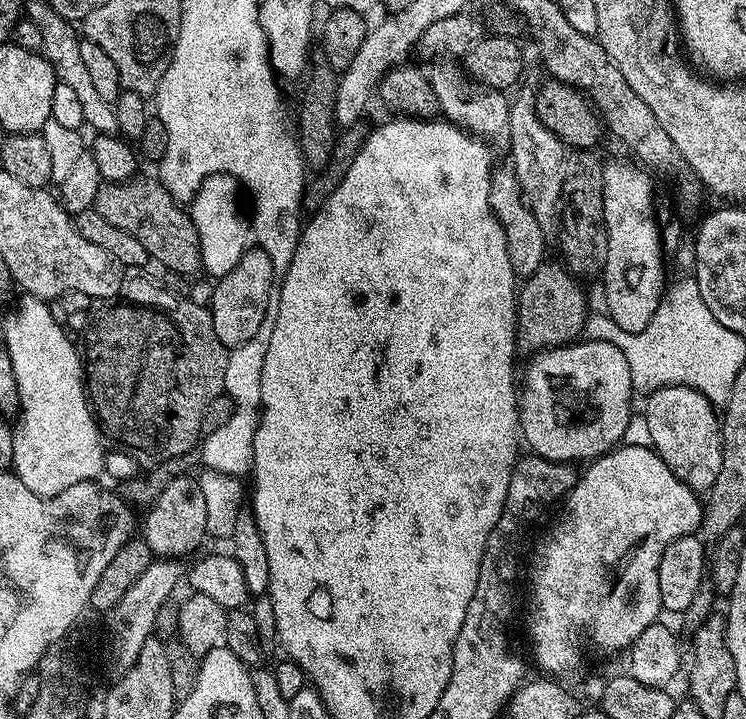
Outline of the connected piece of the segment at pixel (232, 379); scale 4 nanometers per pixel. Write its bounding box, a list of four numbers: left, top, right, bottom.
[198,307,276,477]

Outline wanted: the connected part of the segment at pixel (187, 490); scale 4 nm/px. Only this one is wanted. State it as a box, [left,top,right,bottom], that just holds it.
[142,475,206,558]

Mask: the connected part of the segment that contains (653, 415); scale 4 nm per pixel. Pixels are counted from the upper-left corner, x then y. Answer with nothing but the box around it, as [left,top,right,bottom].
[644,385,722,492]

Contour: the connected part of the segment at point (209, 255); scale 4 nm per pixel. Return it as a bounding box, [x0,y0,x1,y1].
[190,176,250,278]

